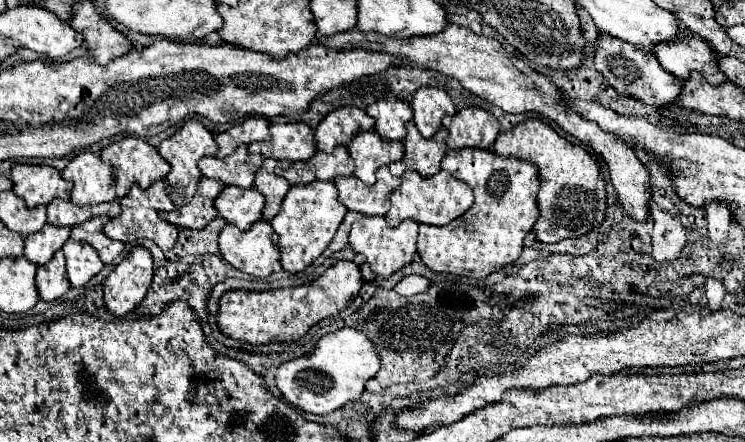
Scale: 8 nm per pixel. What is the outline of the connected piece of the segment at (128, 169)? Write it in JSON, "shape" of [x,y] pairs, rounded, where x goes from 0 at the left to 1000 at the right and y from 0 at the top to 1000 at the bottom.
{"shape":[[[168,308],[146,326],[136,344],[136,362],[144,362],[152,376],[160,452],[173,439],[179,416],[200,425],[203,412],[221,403],[230,385],[227,367],[219,362],[205,330],[181,308]]]}

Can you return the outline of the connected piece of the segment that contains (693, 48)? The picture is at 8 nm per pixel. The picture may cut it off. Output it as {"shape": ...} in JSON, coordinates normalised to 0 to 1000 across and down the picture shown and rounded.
{"shape":[[[914,63],[906,90],[877,104],[877,122],[895,163],[914,181],[925,176],[930,158],[936,158],[952,190],[968,190],[976,181],[976,172],[965,158],[960,118],[952,100],[922,63]]]}

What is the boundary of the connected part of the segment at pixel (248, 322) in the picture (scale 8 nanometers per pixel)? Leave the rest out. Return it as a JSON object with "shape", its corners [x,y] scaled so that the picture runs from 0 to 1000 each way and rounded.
{"shape":[[[455,588],[442,602],[426,633],[374,656],[353,661],[329,661],[307,656],[294,679],[294,719],[291,733],[299,756],[329,769],[334,778],[358,778],[358,774],[391,774],[412,756],[412,747],[434,719],[442,719],[460,701],[485,656],[487,624],[477,593]]]}

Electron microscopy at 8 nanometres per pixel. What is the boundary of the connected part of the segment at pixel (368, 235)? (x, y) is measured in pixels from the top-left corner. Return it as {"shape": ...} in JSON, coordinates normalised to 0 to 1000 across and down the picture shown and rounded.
{"shape":[[[487,489],[474,502],[471,529],[468,529],[468,552],[477,570],[482,570],[493,584],[493,593],[498,597],[503,620],[519,629],[522,620],[533,615],[536,606],[541,606],[544,597],[549,597],[554,588],[554,579],[560,570],[557,566],[560,520],[562,520],[562,507],[557,498],[544,498],[533,516],[525,516],[519,507],[519,498],[514,498],[514,489]]]}

